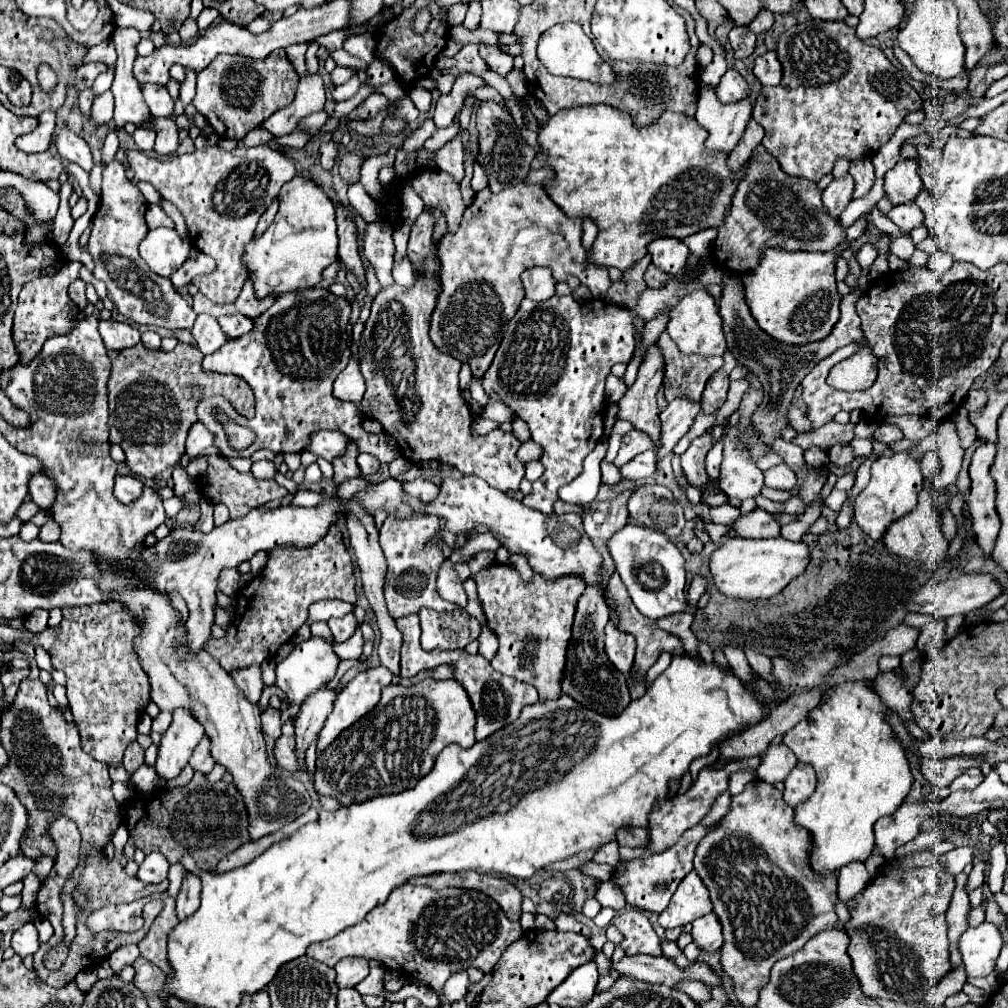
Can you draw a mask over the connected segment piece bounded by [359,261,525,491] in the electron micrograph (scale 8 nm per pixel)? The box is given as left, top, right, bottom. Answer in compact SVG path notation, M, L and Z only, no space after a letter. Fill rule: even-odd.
M427 261L427 265L423 267L423 275L417 279L413 289L407 291L399 285L393 285L393 287L381 289L381 293L373 299L371 315L365 323L365 331L361 335L361 347L359 347L361 373L367 383L367 391L365 391L365 397L363 397L359 409L367 417L371 417L383 425L385 433L389 433L399 443L403 457L409 459L411 463L437 459L437 461L457 467L461 473L475 473L477 477L485 479L491 487L495 487L499 491L519 489L519 481L525 475L525 467L521 461L517 461L515 451L519 449L521 441L513 433L505 433L501 429L495 429L486 436L471 437L469 435L469 427L471 427L473 419L469 413L469 405L461 397L461 389L459 389L461 361L455 361L455 357L449 357L449 353L443 353L441 349L437 349L437 345L433 345L433 341L429 337L429 317L437 303L437 293L433 291L435 283L431 279L433 271L435 271L435 265L431 261ZM393 305L397 305L399 309L395 311ZM379 331L405 331L405 335L403 335L405 339L391 341L385 335L381 337ZM391 345L409 345L409 349L405 351L403 347L395 347L391 351Z

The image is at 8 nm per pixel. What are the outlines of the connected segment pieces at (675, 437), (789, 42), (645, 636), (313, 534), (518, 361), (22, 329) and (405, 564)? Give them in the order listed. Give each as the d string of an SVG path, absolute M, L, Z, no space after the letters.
M675 399L661 411L661 435L657 447L657 461L673 451L677 441L687 433L695 415L701 411L699 403L691 405L687 399Z
M807 19L787 29L777 39L777 53L783 63L783 79L777 87L763 87L759 91L753 105L753 119L765 129L763 145L789 175L819 181L823 175L831 173L835 161L841 157L847 161L869 157L893 137L909 111L921 109L921 97L907 83L903 73L879 47L859 41L855 31L843 21Z
M613 573L613 577L609 579L609 583L607 583L607 593L609 593L609 599L611 599L613 605L615 605L615 613L617 613L617 619L619 619L619 629L633 633L635 639L637 639L635 663L633 663L633 669L631 669L627 681L633 681L633 679L631 679L633 673L647 675L649 667L657 661L657 657L659 657L661 651L669 651L669 653L673 653L673 655L681 655L681 653L683 653L683 645L681 645L679 637L661 631L661 629L655 625L655 621L649 621L643 613L639 613L639 609L633 605L631 597L629 597L629 593L627 593L627 589L625 589L625 585L623 585L623 581L621 581L621 577L619 577L617 573Z
M321 503L317 507L277 507L273 511L261 513L253 509L245 517L229 519L225 525L215 527L211 533L191 531L183 527L173 527L167 537L159 539L153 547L141 545L139 559L133 561L135 573L149 573L149 581L161 589L161 593L177 591L187 607L189 619L185 629L189 629L189 649L205 649L205 641L211 639L211 627L215 623L215 591L217 577L225 567L237 567L241 561L251 559L257 551L269 551L283 543L293 543L297 547L309 547L317 543L331 523L335 523L337 513L347 513L349 503Z
M709 263L701 265L701 273L697 277L669 277L669 281L661 289L645 289L637 297L637 311L629 307L615 307L601 299L591 299L585 303L577 303L571 295L559 297L553 295L549 301L529 301L523 299L515 317L509 319L507 331L503 335L501 347L495 353L495 359L489 371L483 377L485 393L503 401L513 413L523 419L531 429L531 439L541 445L543 455L541 463L545 473L533 481L533 491L523 497L527 507L533 507L545 515L553 513L553 505L559 499L559 487L571 483L581 473L583 459L593 451L597 441L603 437L603 409L605 409L605 377L611 367L619 361L629 363L635 349L635 323L633 317L657 317L657 313L671 313L675 305L689 293L697 289L707 289L713 283L721 283L719 269Z
M65 261L61 271L49 277L37 277L29 281L21 293L19 293L19 305L15 311L13 319L13 343L17 345L19 351L19 361L17 365L27 365L27 361L35 359L39 351L43 349L43 343L55 335L65 335L71 333L77 325L77 305L69 299L67 287L71 281L79 277L81 263L79 261Z
M387 517L381 527L381 549L387 559L387 579L385 579L385 601L393 619L417 613L421 607L431 607L435 611L457 609L451 601L441 599L435 587L435 577L443 553L435 547L425 547L425 541L439 533L439 521L431 517Z

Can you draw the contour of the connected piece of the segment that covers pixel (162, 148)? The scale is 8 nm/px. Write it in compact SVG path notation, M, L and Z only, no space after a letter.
M149 115L141 125L149 125L157 133L157 141L155 141L153 151L157 151L159 155L171 155L171 153L177 151L177 145L179 145L177 133L179 133L179 129L177 129L173 119Z

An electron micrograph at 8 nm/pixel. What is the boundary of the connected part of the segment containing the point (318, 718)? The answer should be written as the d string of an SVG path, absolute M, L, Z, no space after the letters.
M323 687L303 701L303 705L295 717L295 743L297 743L295 755L299 761L299 771L307 771L305 751L309 749L309 745L313 741L317 741L329 713L333 709L333 699L335 699L335 691Z

